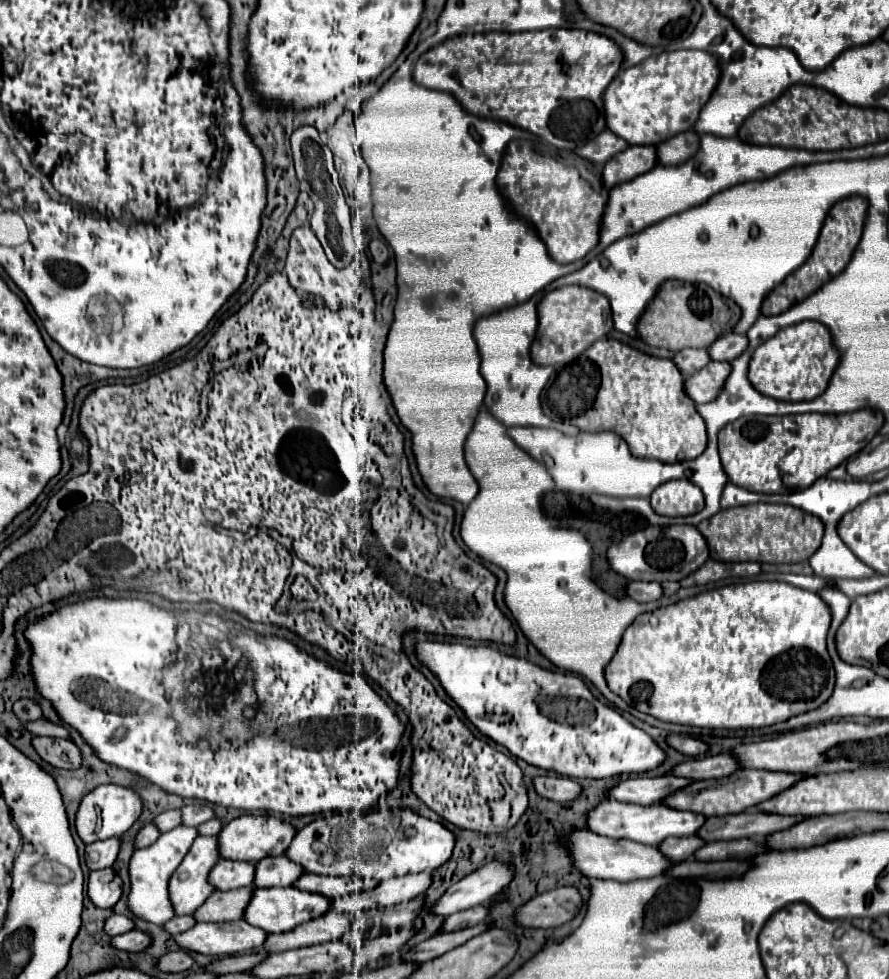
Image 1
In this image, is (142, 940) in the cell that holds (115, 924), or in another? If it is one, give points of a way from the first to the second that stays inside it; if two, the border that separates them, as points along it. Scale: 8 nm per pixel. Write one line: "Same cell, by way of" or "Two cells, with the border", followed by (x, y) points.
Two cells, with the border (110, 938), (116, 937), (117, 935), (122, 935), (123, 933), (127, 933), (127, 931), (132, 931), (134, 928)

